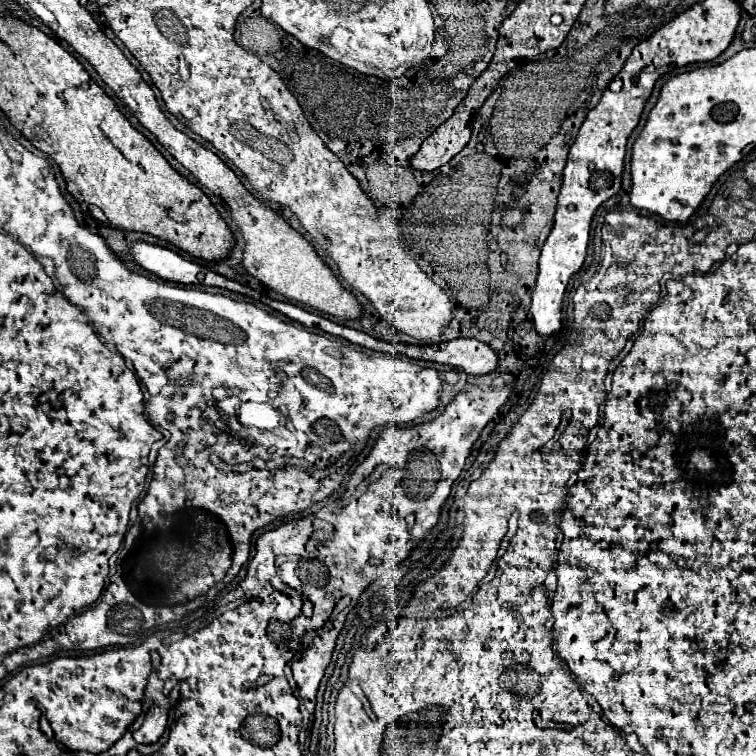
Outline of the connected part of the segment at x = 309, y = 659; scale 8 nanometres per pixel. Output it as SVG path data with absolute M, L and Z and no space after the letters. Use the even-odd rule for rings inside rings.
M351 605L333 620L333 628L329 632L321 632L311 644L309 648L301 654L301 658L297 662L291 664L293 668L293 678L299 686L299 694L305 702L305 708L313 713L316 706L316 695L319 688L319 682L325 674L325 668L331 662L332 652L336 645L344 622L346 620L347 610L351 610Z

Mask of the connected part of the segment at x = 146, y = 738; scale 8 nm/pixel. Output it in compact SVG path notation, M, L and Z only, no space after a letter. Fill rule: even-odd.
M153 704L151 710L147 712L147 718L145 718L143 726L137 732L133 732L133 740L139 742L139 744L157 742L161 738L161 734L165 732L165 728L167 728L167 720L169 720L167 710L163 706Z

